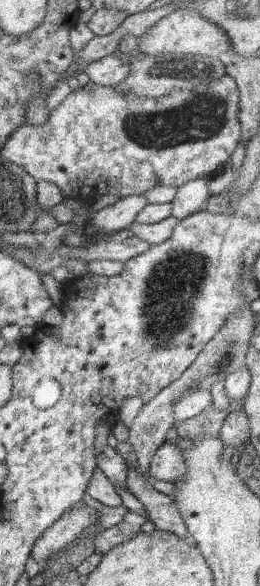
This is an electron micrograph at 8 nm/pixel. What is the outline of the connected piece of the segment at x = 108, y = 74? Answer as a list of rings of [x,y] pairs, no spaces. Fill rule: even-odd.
[[[113,54],[85,65],[83,72],[93,84],[113,87],[126,79],[130,68],[131,60],[122,62]]]

